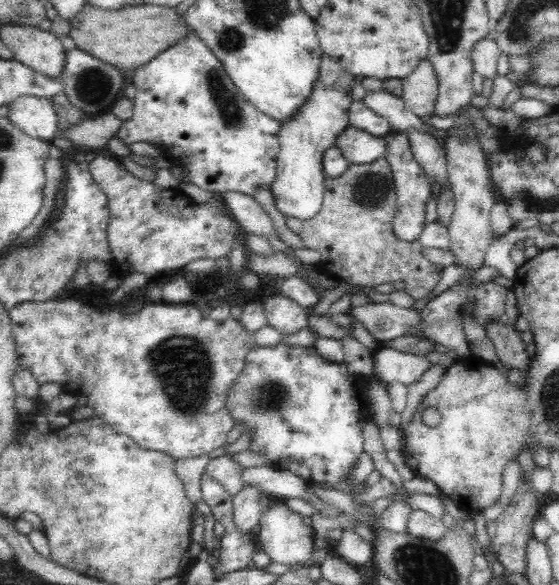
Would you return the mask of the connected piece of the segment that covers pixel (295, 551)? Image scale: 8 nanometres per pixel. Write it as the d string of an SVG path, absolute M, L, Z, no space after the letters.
M284 499L273 501L274 504L265 508L260 516L260 532L256 535L258 549L264 551L270 558L270 563L280 563L289 567L298 567L298 565L309 565L313 562L314 541L316 539L313 529L305 526L302 522L302 516L292 512Z

